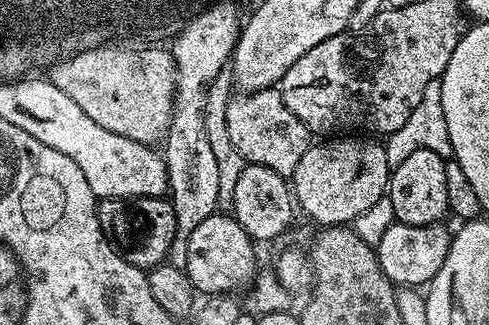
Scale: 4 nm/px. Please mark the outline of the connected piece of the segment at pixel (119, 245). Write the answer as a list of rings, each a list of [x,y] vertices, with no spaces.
[[[156,195],[142,199],[103,199],[97,204],[97,216],[107,241],[131,265],[148,269],[170,258],[169,250],[178,234],[175,209],[168,198]]]

